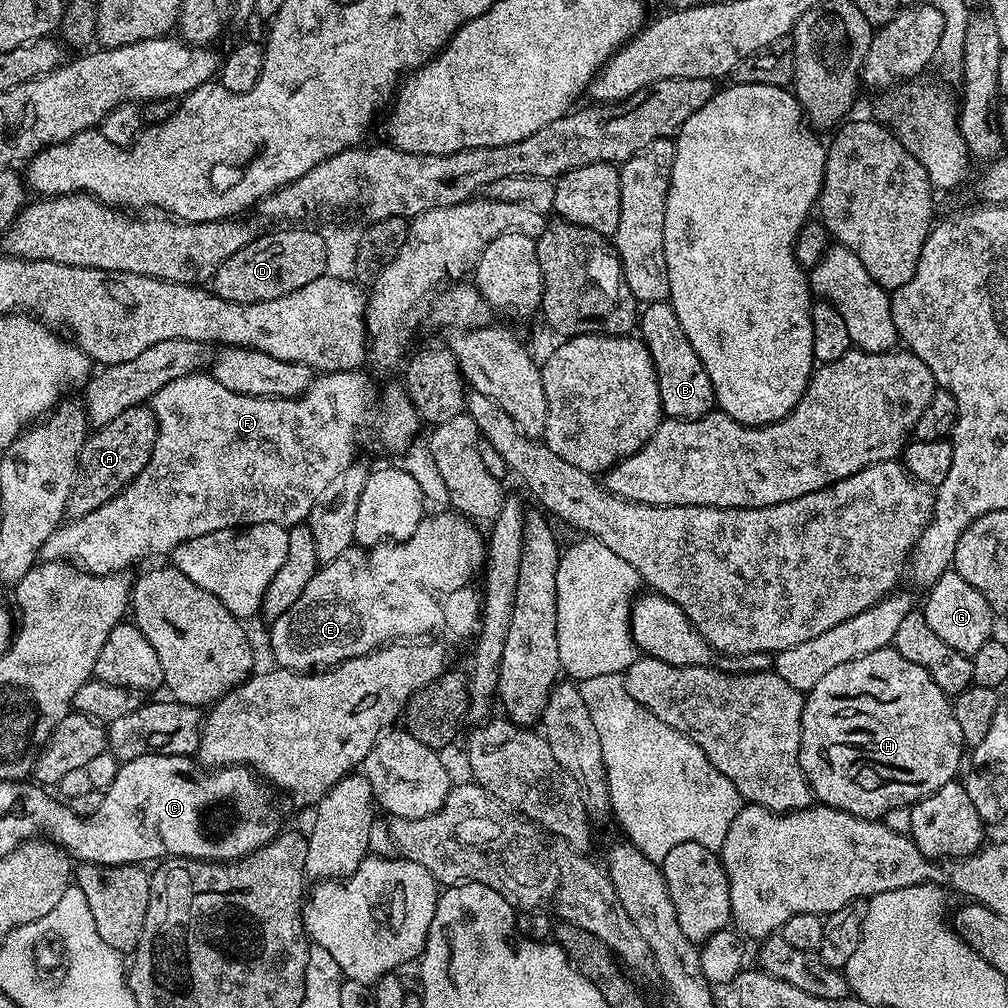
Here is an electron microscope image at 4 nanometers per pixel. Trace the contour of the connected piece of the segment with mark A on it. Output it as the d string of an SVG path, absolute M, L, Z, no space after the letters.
M148 406L122 410L118 418L114 418L106 426L95 429L85 440L80 451L74 486L68 499L67 515L77 520L114 499L148 465L154 441L156 441L156 415Z

